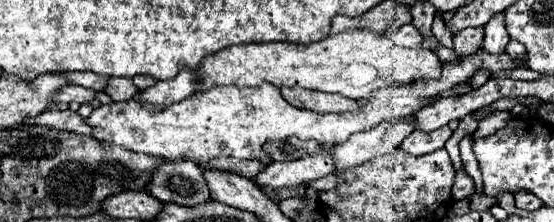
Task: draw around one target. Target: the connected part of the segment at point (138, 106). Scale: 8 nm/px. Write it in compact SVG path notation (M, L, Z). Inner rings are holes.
M475 52L471 56L461 58L457 64L445 64L443 66L443 76L439 80L423 80L423 84L405 84L405 86L395 86L395 88L381 88L379 92L375 92L375 96L371 100L363 100L363 108L359 108L359 112L341 112L341 114L315 114L311 110L299 110L295 106L291 106L279 92L277 86L271 86L269 82L257 86L257 88L245 88L245 86L215 86L209 88L205 92L195 92L193 96L175 102L171 106L159 106L159 104L149 104L149 102L137 102L137 100L129 100L129 102L111 102L105 104L97 110L91 112L91 116L87 118L89 126L93 128L93 136L101 142L113 142L119 146L125 146L129 150L135 152L145 152L145 154L153 154L153 156L163 156L167 160L195 160L195 162L203 162L209 158L217 158L217 156L235 156L241 160L257 160L261 164L271 164L273 158L267 156L267 152L263 152L263 144L269 140L285 140L289 137L297 137L301 140L317 140L320 144L333 145L341 144L355 132L363 132L369 128L375 128L377 124L385 122L385 120L397 120L403 116L409 116L411 112L415 112L415 108L423 108L423 104L419 104L419 96L435 96L435 92L447 92L447 88L453 88L455 84L461 84L463 80L471 80L471 76L475 74L477 68L485 66L489 72L497 72L497 70L507 70L507 68L517 68L523 66L519 62L513 62L511 56L503 54L503 56L491 56L487 52Z

